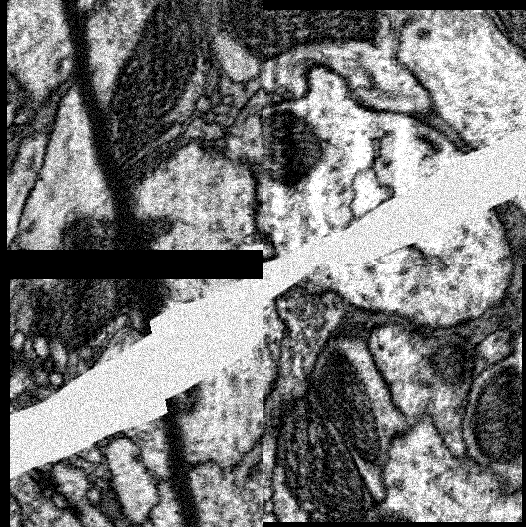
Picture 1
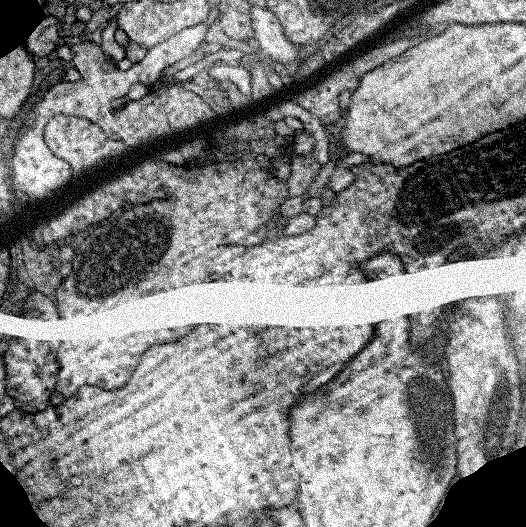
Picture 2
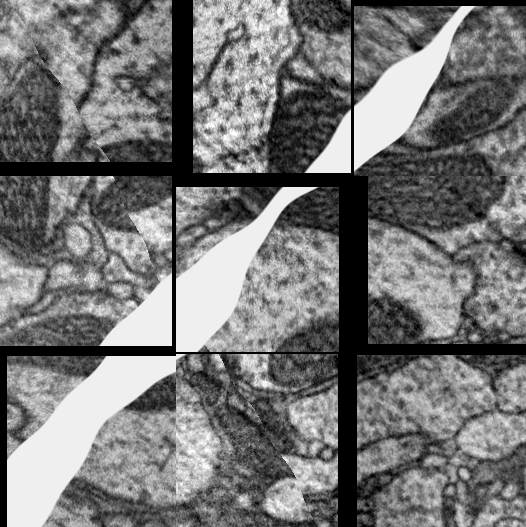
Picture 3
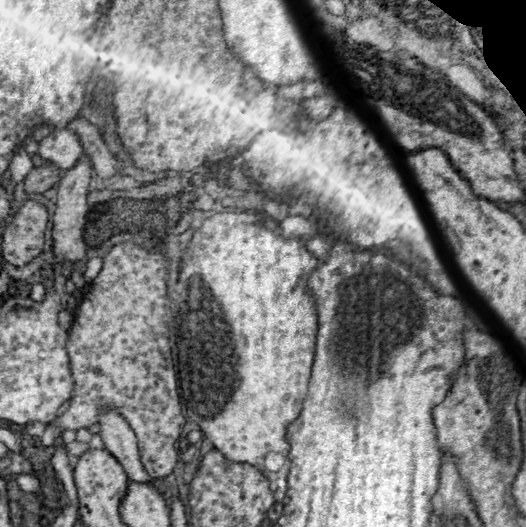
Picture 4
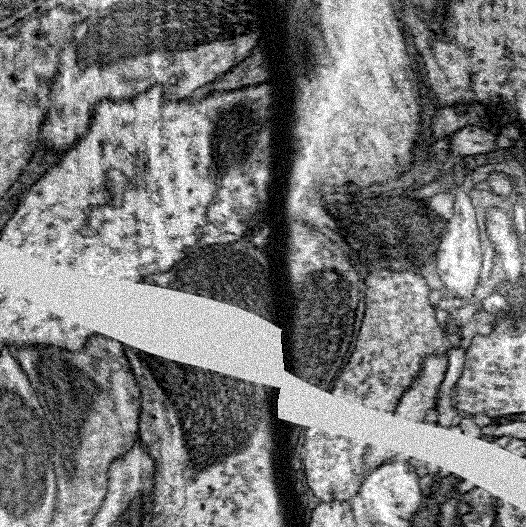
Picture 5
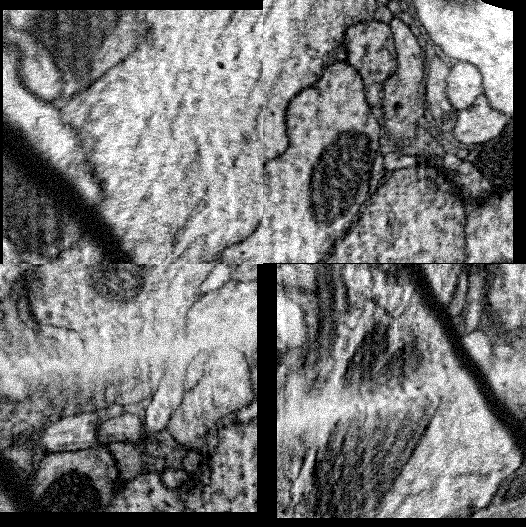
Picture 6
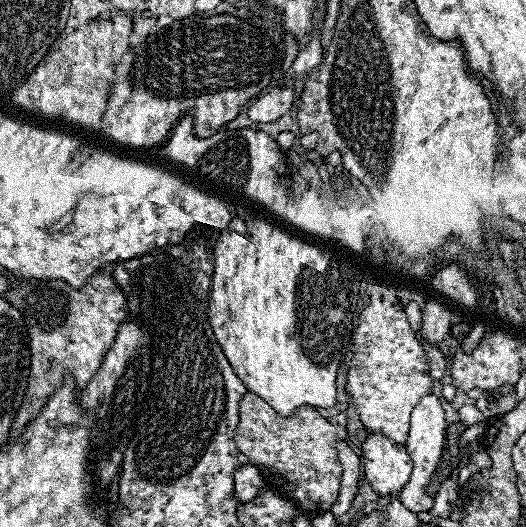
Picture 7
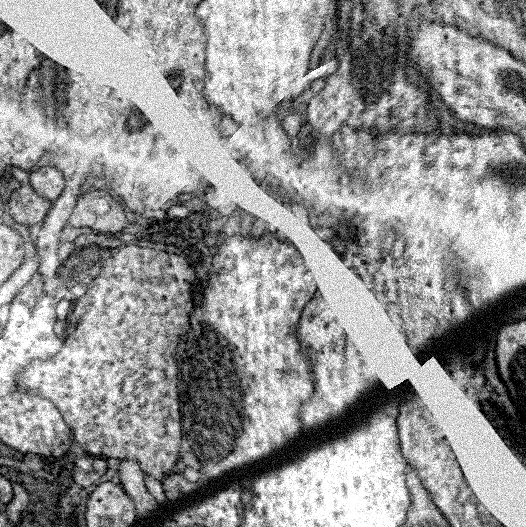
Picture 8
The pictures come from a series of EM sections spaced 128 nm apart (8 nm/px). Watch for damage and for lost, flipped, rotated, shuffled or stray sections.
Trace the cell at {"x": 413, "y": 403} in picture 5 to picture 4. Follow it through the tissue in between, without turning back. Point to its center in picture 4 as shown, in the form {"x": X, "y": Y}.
{"x": 119, "y": 439}

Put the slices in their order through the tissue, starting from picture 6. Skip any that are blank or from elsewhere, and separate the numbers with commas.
6, 2, 8, 4, 5, 3, 7, 1

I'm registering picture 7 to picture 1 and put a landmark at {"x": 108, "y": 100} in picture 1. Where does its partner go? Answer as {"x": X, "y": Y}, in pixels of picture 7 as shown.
{"x": 407, "y": 135}

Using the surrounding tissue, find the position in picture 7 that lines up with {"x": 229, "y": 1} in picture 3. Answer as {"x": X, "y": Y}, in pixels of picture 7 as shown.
{"x": 10, "y": 225}

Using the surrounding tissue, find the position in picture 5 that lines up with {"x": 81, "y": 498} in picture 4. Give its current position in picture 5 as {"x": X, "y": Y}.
{"x": 407, "y": 521}

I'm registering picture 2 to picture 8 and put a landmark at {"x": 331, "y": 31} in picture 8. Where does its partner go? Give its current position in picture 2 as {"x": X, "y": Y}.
{"x": 475, "y": 153}

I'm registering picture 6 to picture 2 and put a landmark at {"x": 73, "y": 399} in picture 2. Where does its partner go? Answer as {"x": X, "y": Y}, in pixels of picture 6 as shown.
{"x": 321, "y": 60}

